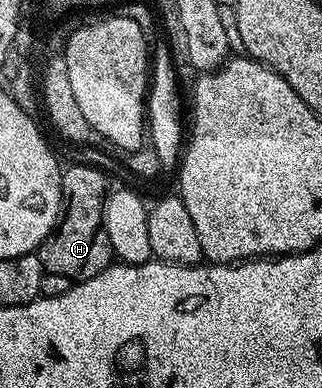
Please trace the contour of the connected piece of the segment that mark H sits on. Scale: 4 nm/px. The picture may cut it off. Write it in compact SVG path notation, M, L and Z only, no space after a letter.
M65 164L61 170L61 199L63 211L57 218L53 232L36 251L46 272L63 274L75 282L95 278L114 259L113 251L103 226L103 206L107 187L105 176L89 164Z

